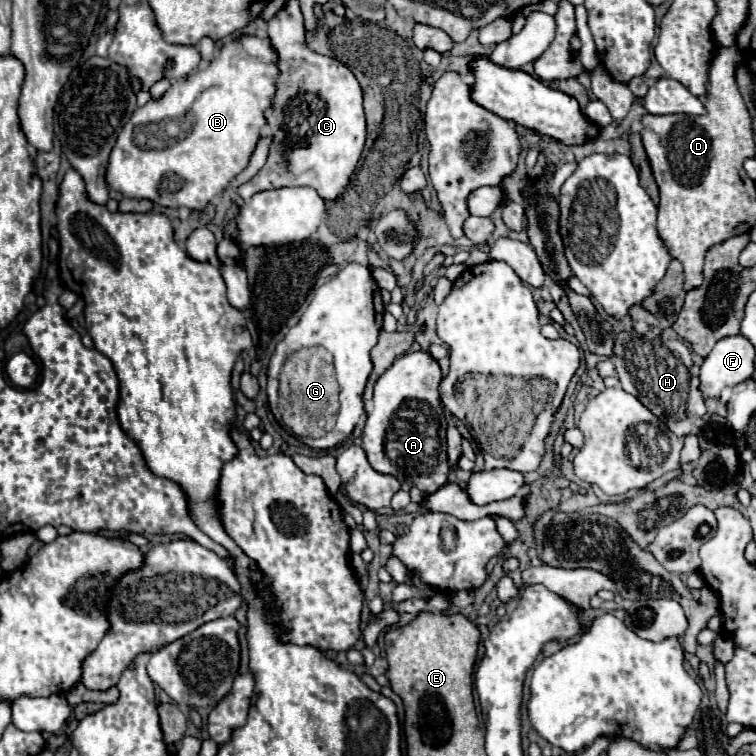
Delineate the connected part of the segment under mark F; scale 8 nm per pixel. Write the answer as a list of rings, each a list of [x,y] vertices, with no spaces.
[[[742,334],[726,336],[716,342],[700,368],[700,390],[704,396],[720,396],[724,388],[732,388],[748,380],[754,372],[754,346]]]

